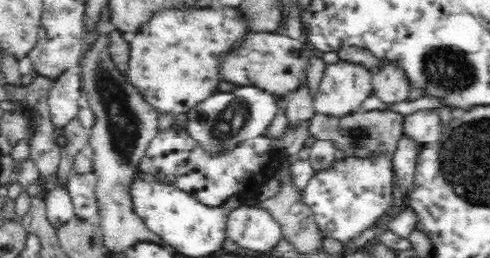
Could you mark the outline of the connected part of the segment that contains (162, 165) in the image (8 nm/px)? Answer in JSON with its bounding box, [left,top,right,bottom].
[137,122,309,207]

